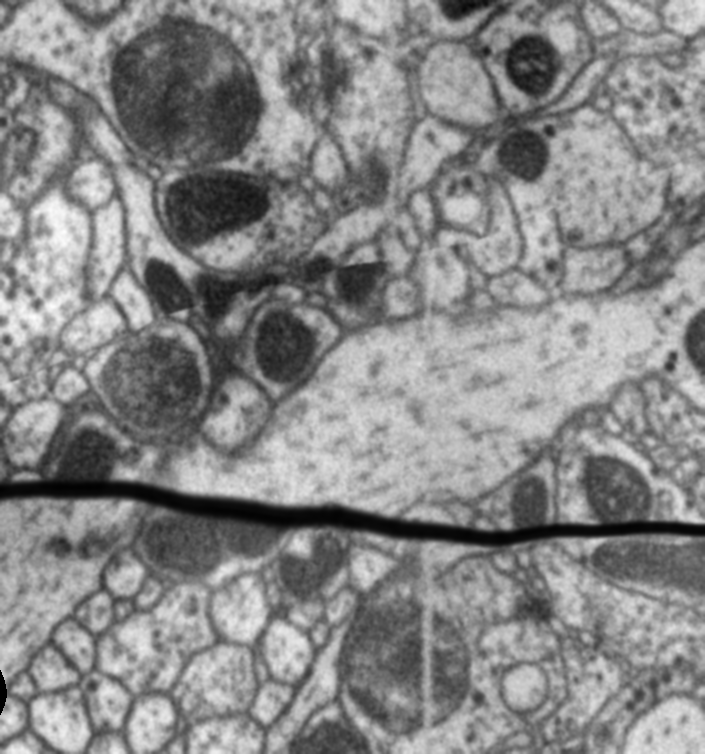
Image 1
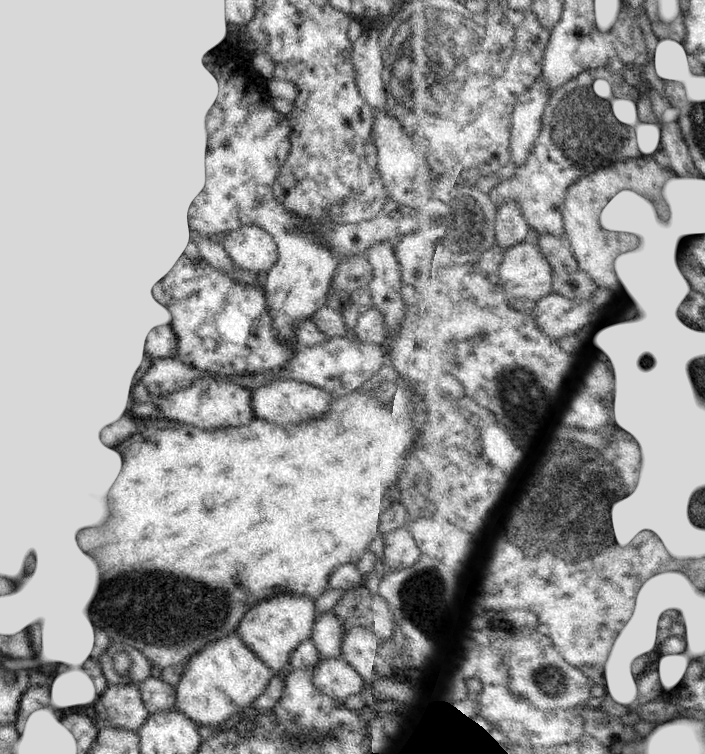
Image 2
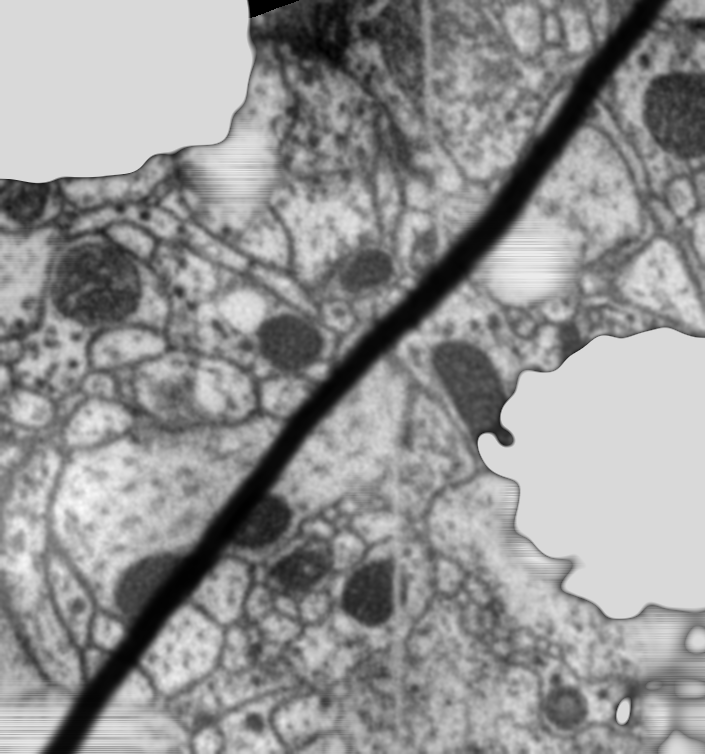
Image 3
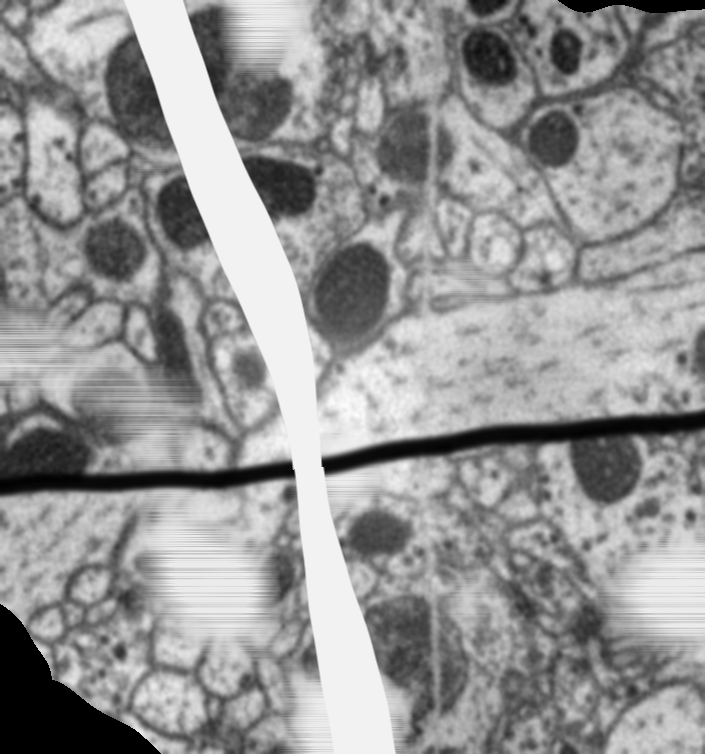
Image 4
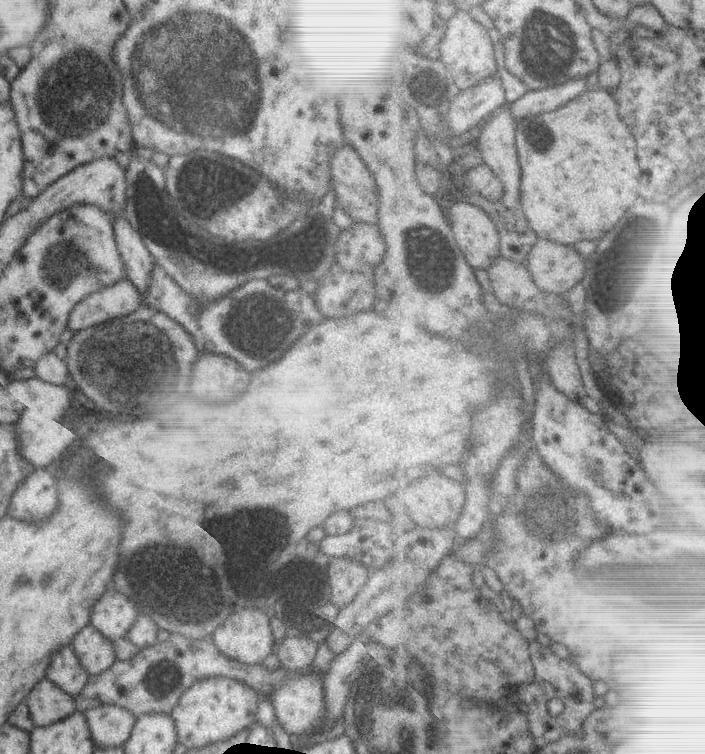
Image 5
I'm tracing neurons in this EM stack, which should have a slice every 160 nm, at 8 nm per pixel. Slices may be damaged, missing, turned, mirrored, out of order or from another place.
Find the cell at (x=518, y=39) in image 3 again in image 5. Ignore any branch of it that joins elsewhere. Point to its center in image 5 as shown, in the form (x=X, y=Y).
(x=468, y=50)

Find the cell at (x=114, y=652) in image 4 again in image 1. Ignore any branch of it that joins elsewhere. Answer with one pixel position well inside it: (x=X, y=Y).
(x=148, y=651)

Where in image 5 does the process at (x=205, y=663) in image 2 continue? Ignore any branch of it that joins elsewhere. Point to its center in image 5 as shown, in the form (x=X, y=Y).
(x=211, y=709)

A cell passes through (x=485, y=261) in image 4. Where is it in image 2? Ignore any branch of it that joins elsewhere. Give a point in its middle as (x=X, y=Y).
(x=526, y=274)

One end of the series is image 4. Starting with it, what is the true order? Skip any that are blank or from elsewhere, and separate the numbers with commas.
4, 1, 5, 3, 2

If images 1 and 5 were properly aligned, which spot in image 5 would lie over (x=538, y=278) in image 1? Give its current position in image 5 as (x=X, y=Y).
(x=511, y=262)

